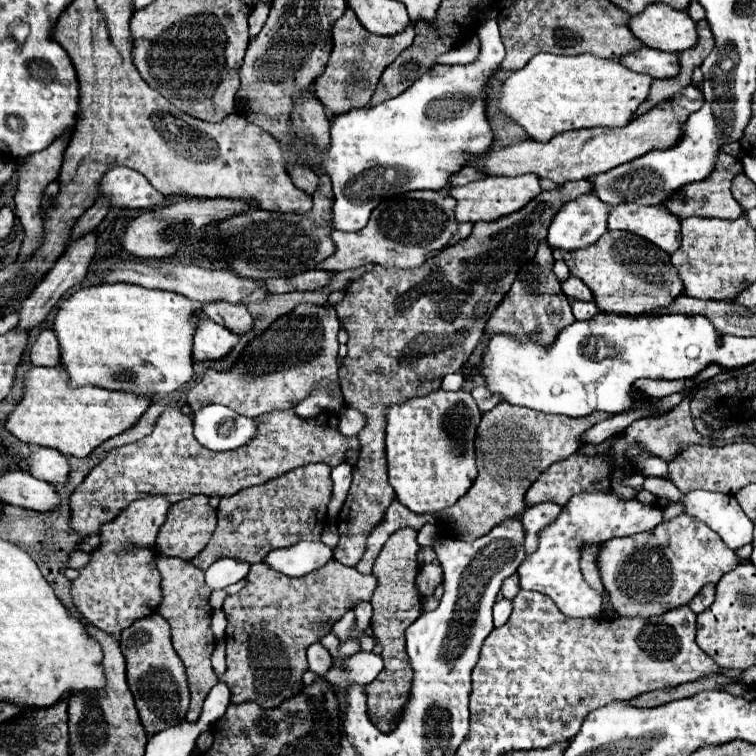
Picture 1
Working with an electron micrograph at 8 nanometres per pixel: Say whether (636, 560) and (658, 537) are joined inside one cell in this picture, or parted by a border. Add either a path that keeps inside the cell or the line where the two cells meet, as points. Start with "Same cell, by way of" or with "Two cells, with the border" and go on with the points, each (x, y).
Same cell, by way of (648, 545)

